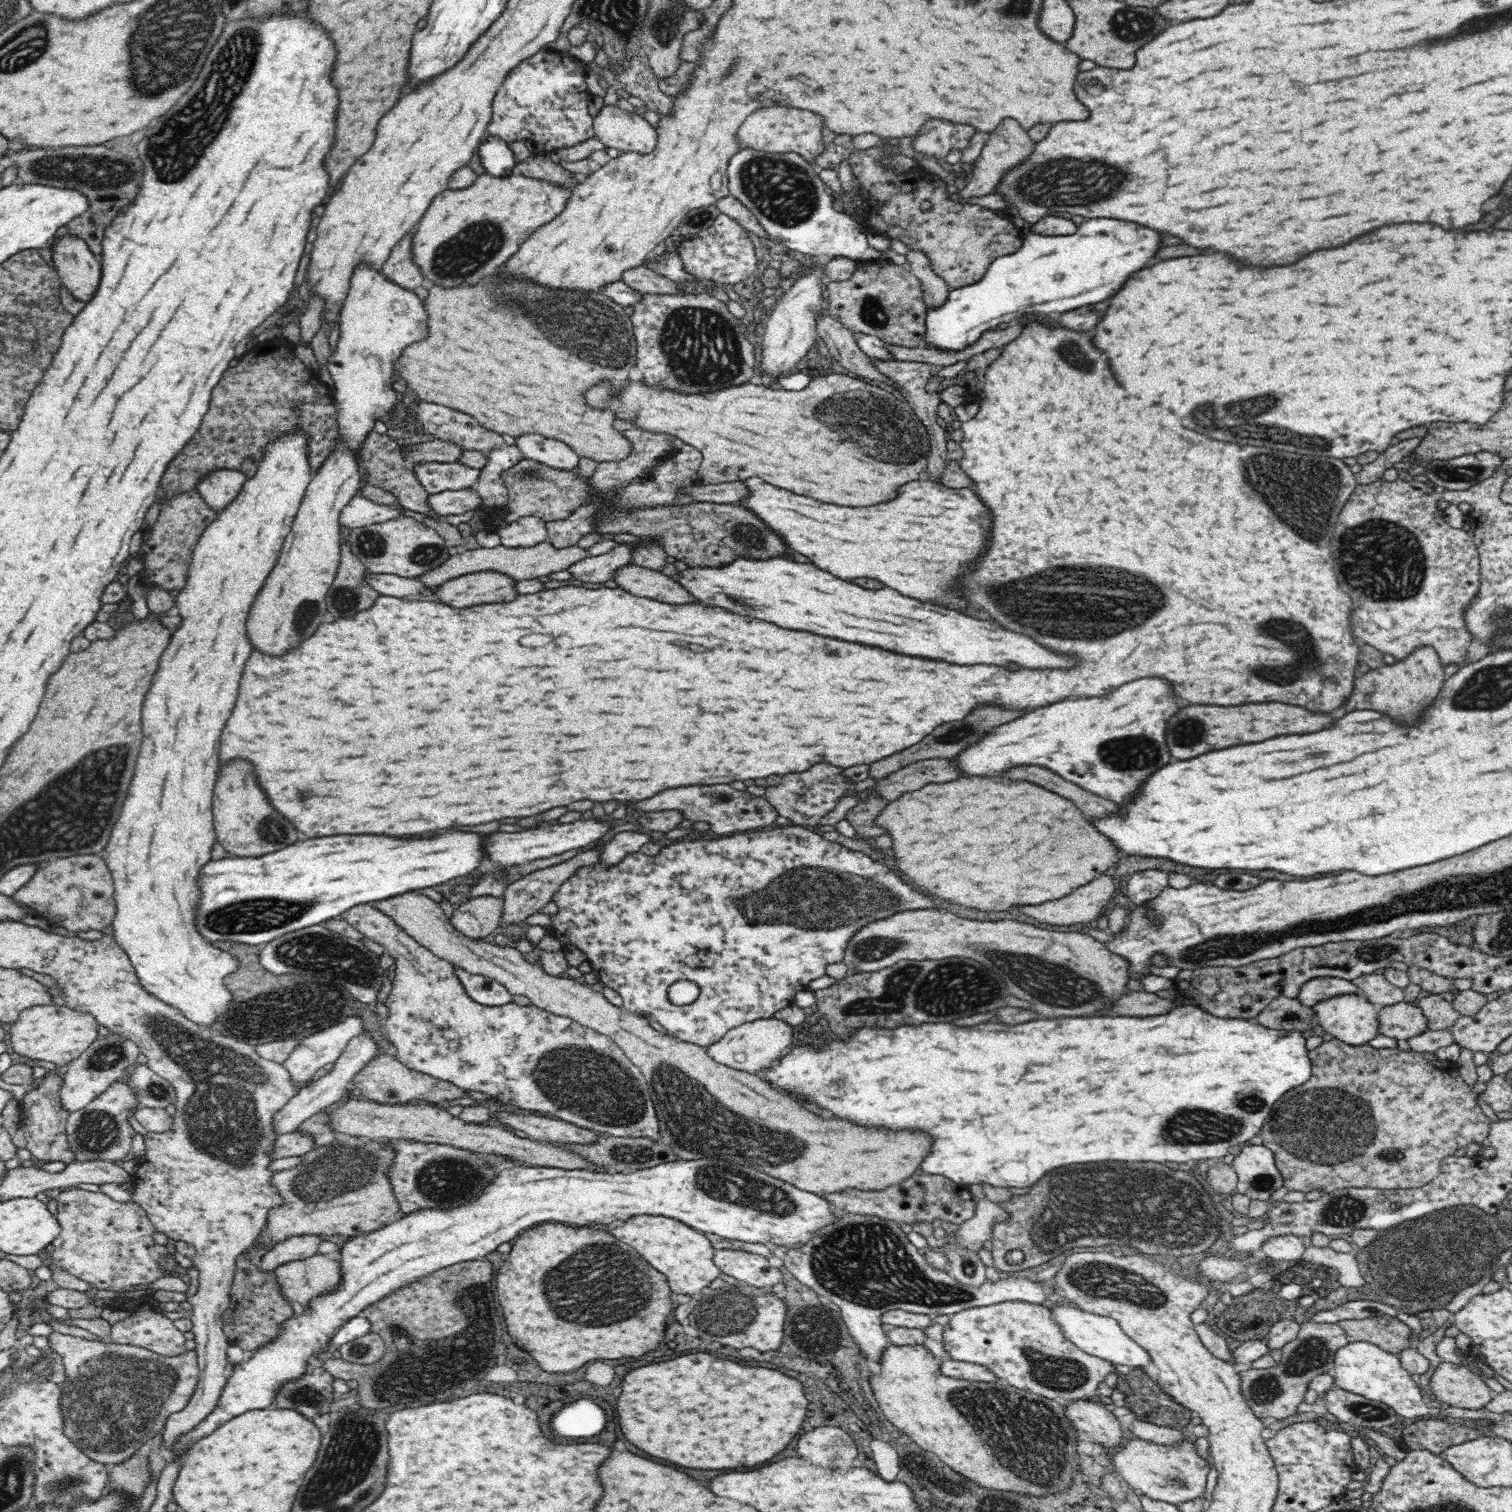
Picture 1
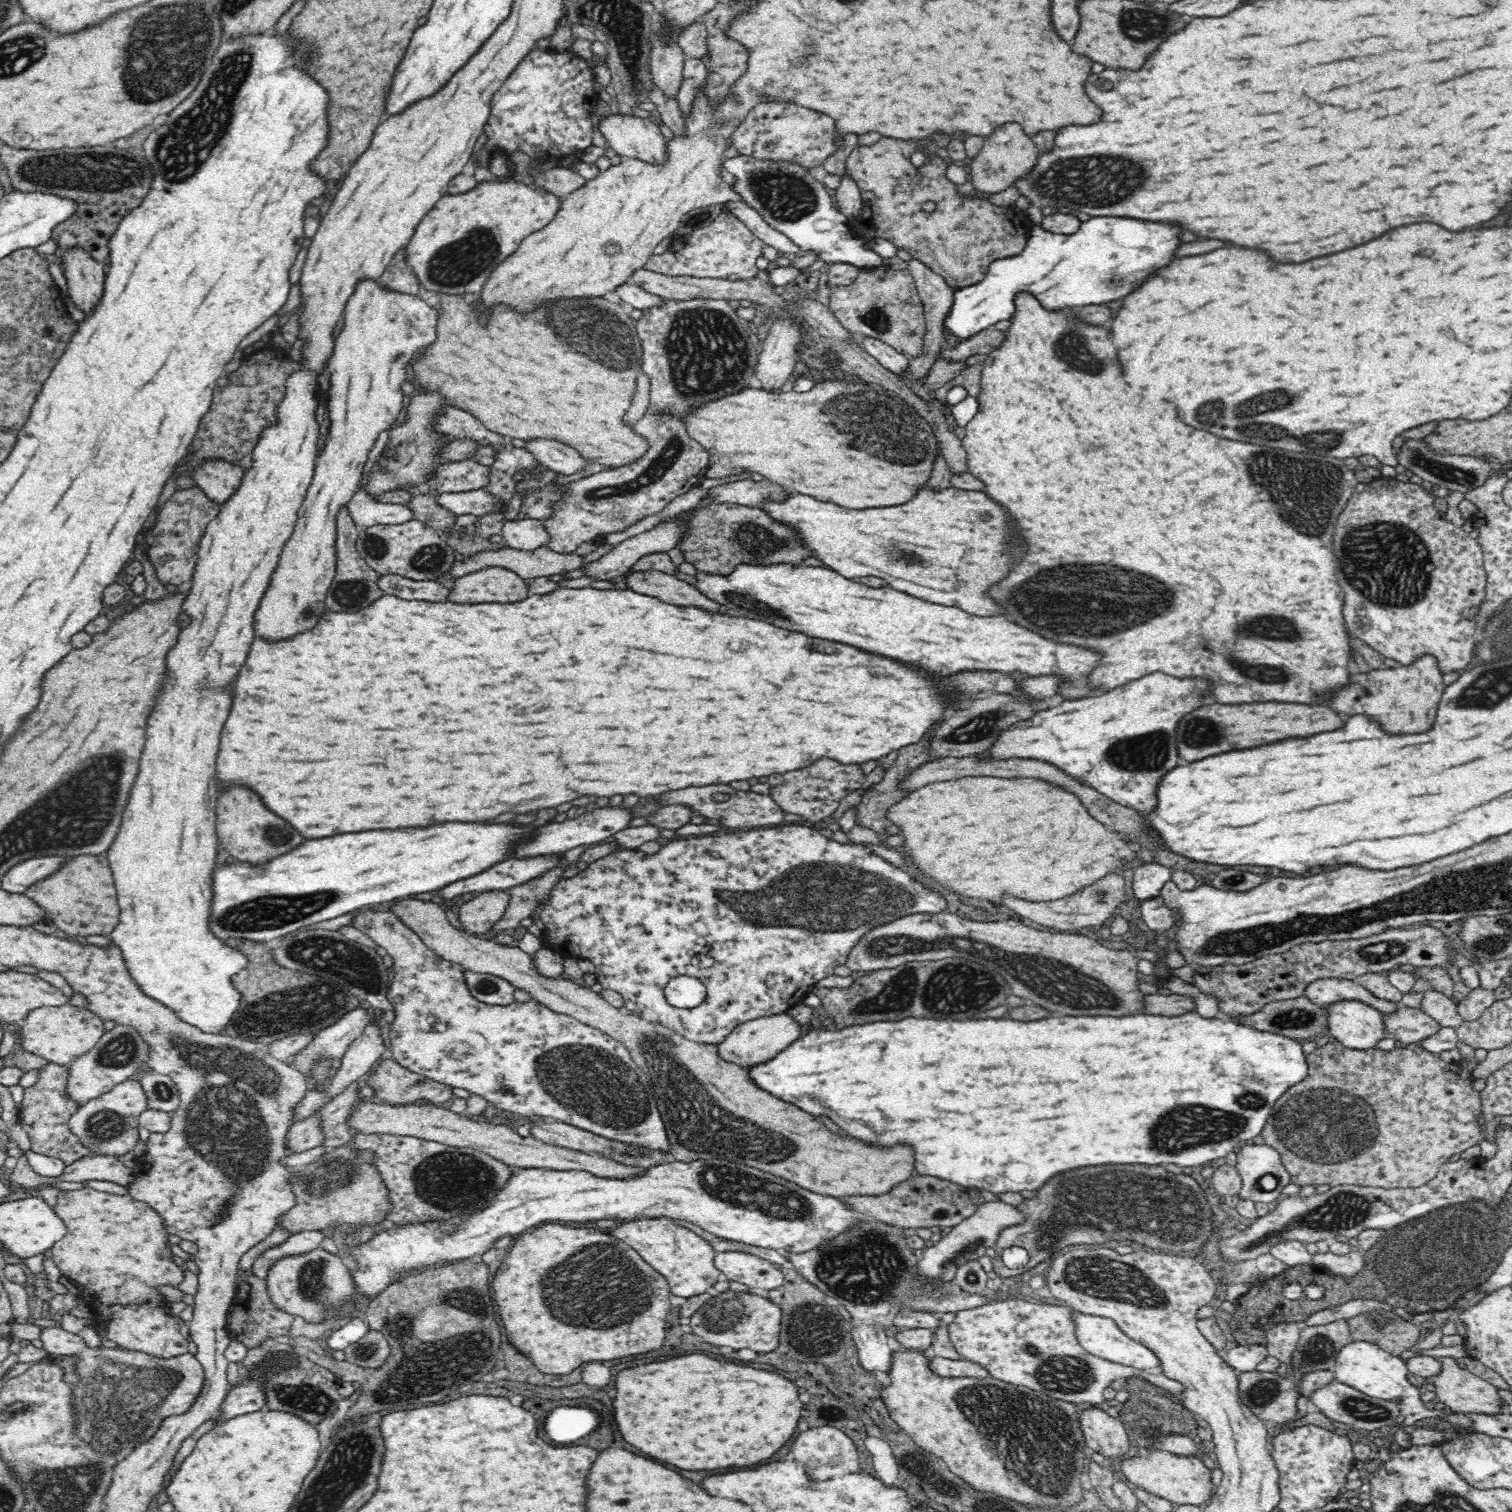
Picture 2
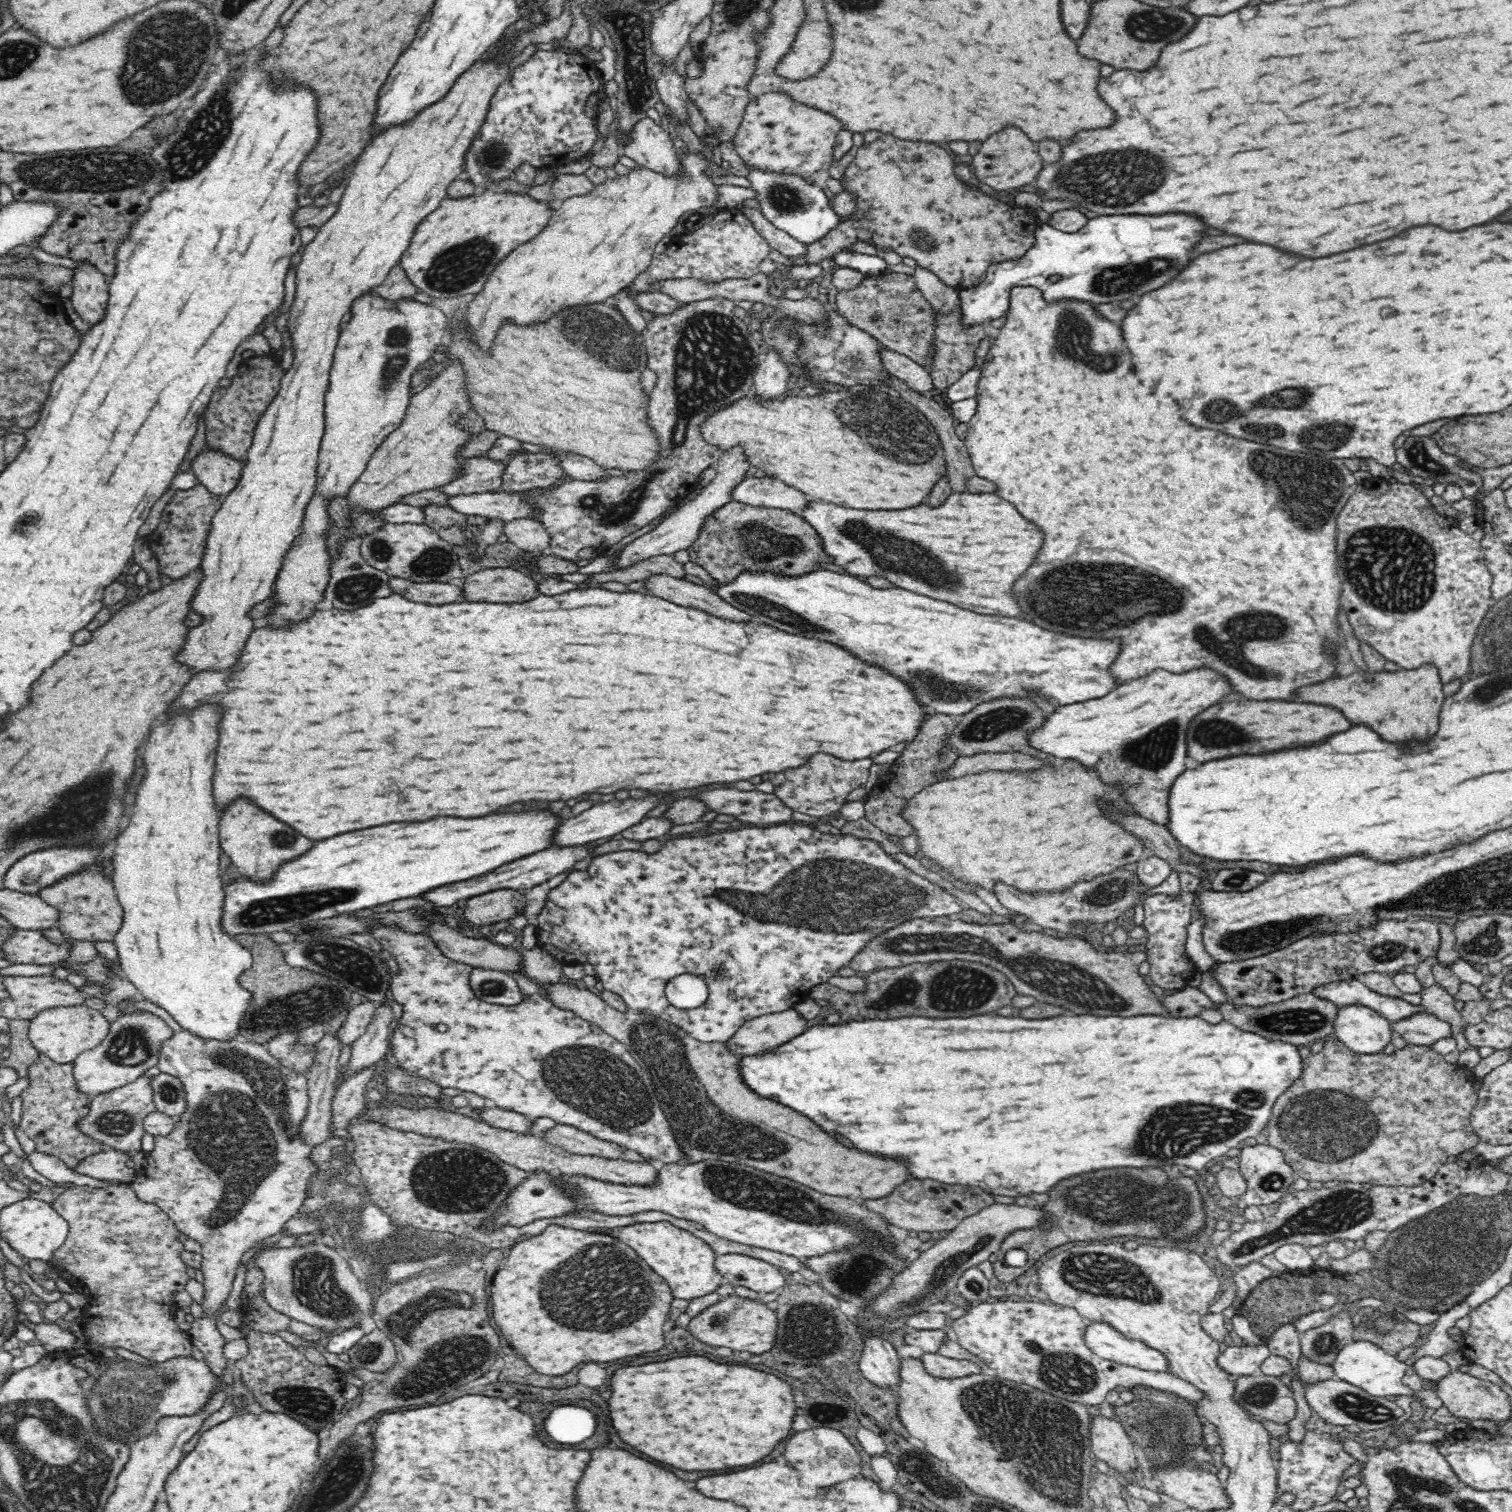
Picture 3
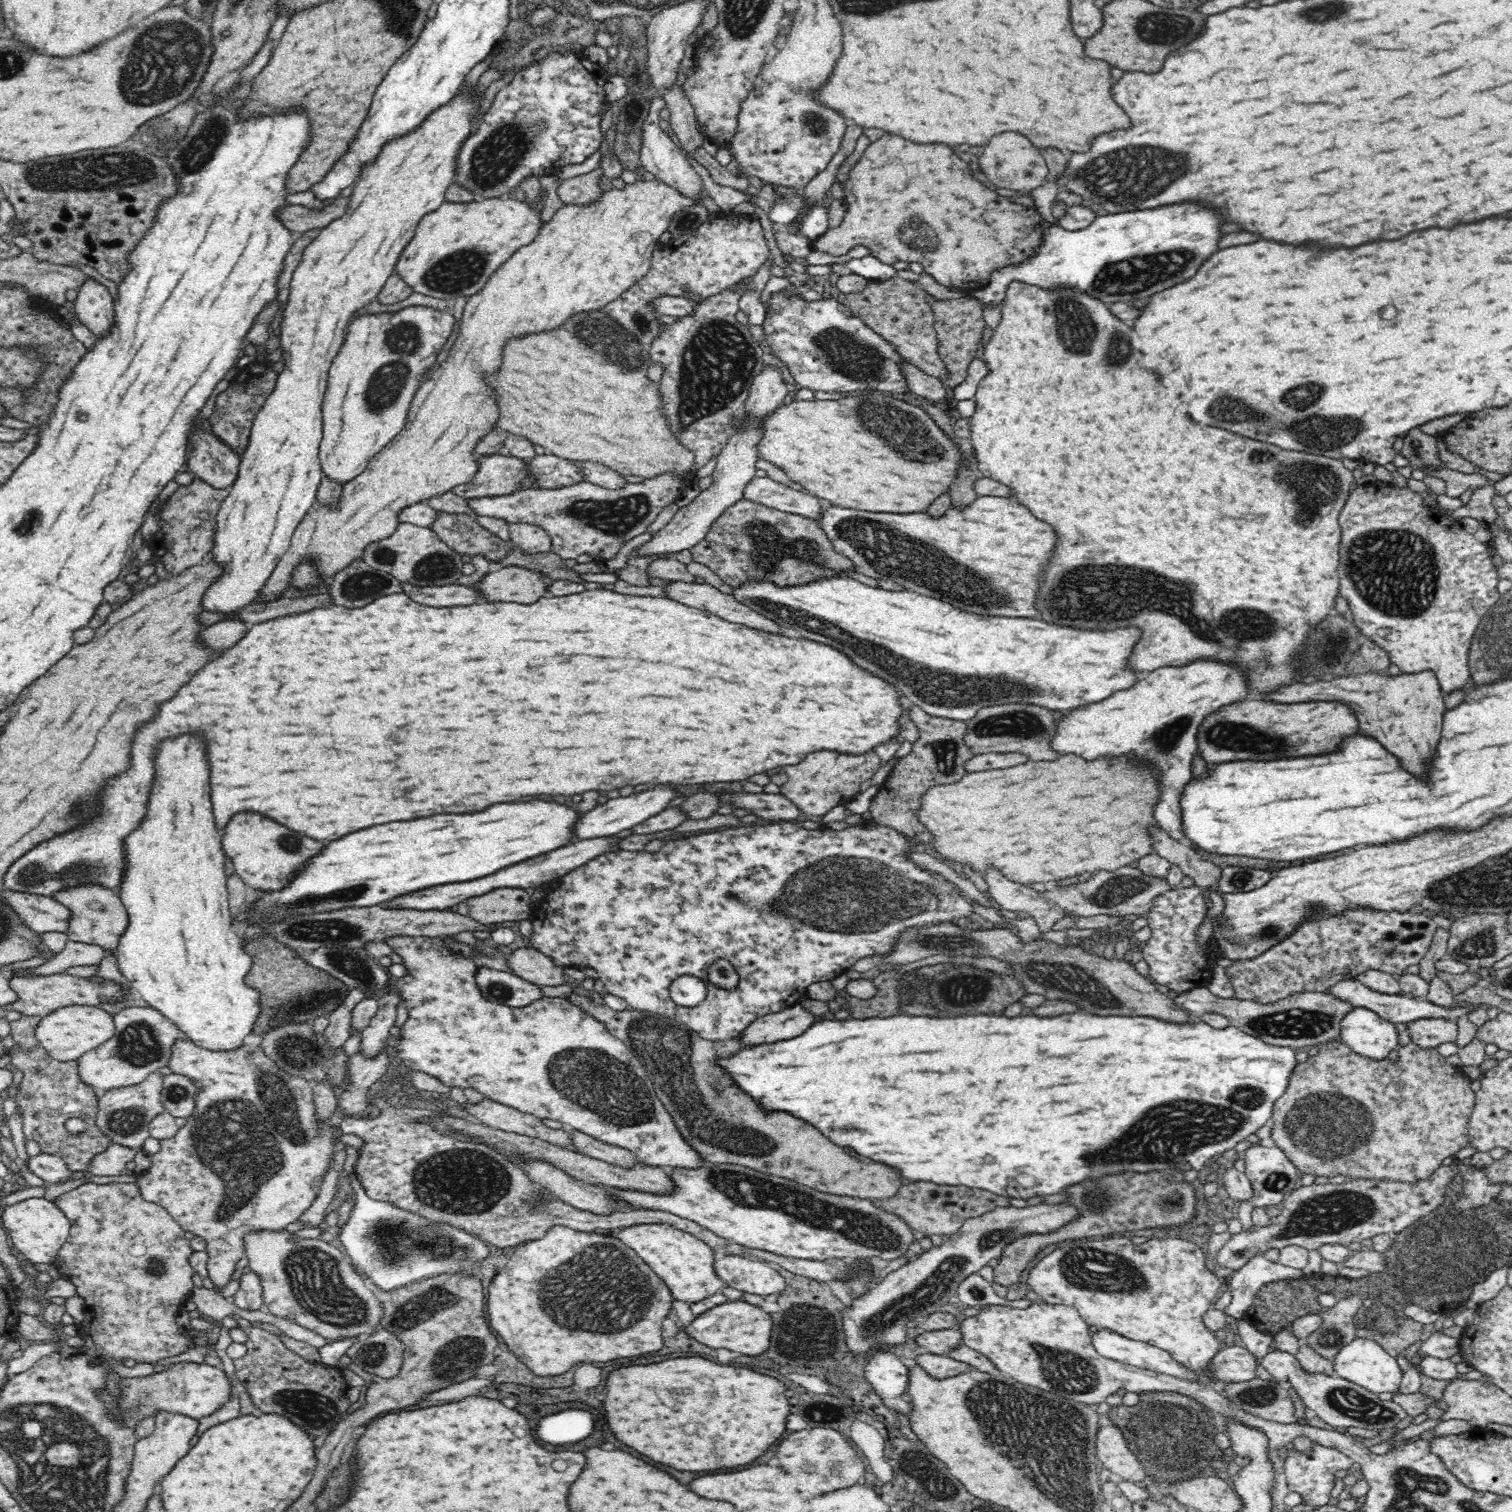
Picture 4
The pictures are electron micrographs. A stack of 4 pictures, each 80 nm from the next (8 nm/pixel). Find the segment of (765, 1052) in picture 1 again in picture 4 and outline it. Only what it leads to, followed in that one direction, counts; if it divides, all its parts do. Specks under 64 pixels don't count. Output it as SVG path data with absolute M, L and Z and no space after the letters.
M798 1004L782 1012L766 1013L766 1016L752 1020L738 1036L742 1038L742 1046L750 1048L778 1040L790 1040L800 1036L812 1024L814 1015Z

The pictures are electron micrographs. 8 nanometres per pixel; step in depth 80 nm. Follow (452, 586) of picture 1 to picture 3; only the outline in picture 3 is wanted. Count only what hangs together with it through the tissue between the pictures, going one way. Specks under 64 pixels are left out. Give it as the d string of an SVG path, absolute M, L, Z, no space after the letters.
M494 567L469 571L464 580L464 600L468 602L522 602L538 596L532 578L512 567Z

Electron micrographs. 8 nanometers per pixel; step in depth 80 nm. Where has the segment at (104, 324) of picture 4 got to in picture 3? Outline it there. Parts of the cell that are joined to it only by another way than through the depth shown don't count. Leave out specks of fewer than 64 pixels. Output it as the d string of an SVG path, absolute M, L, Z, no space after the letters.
M76 260L72 269L71 302L80 318L88 324L102 320L108 302L108 279L93 264Z

